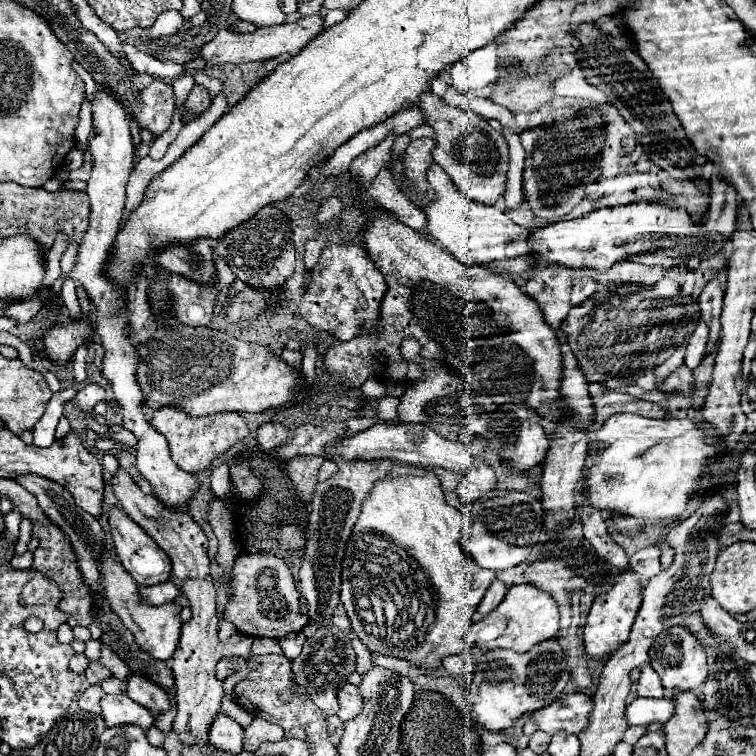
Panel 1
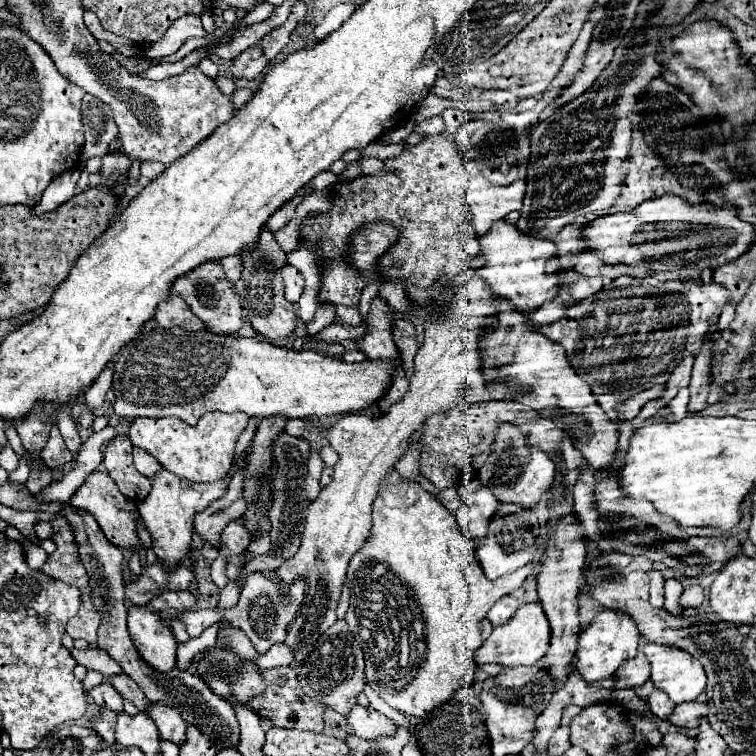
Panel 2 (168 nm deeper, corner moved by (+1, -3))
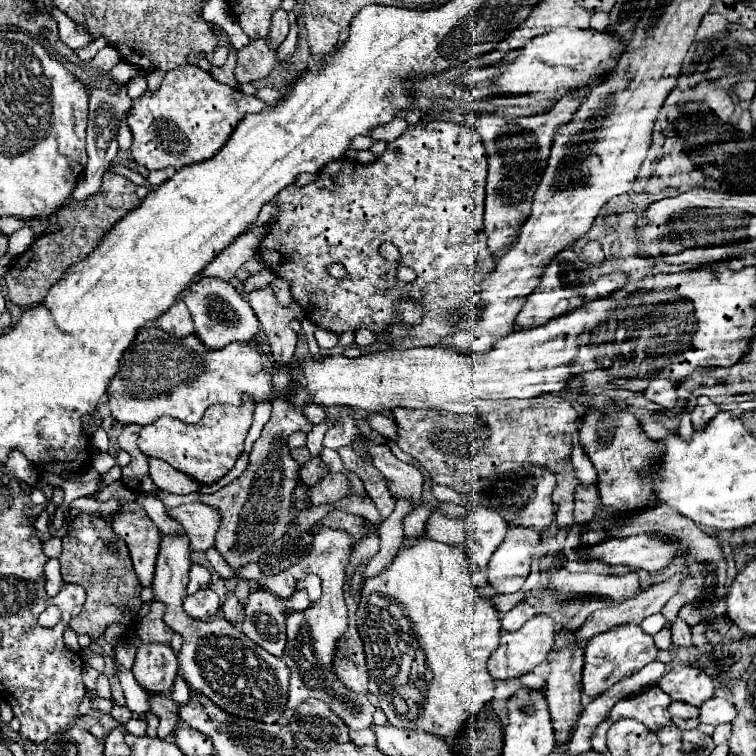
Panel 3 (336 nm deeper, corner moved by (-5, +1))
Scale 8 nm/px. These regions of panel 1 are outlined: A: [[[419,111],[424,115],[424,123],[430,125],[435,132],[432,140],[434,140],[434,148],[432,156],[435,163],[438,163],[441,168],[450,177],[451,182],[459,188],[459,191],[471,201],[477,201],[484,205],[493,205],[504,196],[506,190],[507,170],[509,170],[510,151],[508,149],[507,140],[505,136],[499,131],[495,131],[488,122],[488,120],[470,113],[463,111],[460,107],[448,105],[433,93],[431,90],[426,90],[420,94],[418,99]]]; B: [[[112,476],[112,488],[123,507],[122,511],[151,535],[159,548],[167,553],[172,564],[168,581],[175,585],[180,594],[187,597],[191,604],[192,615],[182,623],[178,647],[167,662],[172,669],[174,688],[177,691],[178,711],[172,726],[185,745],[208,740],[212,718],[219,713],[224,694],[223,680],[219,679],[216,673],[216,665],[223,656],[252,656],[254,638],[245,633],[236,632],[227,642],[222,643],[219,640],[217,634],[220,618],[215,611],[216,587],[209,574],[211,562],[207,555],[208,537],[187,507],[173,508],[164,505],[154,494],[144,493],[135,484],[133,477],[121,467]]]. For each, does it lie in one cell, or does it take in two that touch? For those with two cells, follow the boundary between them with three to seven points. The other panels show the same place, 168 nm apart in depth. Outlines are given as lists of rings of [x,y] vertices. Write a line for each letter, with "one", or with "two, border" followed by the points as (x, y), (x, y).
A: one
B: one

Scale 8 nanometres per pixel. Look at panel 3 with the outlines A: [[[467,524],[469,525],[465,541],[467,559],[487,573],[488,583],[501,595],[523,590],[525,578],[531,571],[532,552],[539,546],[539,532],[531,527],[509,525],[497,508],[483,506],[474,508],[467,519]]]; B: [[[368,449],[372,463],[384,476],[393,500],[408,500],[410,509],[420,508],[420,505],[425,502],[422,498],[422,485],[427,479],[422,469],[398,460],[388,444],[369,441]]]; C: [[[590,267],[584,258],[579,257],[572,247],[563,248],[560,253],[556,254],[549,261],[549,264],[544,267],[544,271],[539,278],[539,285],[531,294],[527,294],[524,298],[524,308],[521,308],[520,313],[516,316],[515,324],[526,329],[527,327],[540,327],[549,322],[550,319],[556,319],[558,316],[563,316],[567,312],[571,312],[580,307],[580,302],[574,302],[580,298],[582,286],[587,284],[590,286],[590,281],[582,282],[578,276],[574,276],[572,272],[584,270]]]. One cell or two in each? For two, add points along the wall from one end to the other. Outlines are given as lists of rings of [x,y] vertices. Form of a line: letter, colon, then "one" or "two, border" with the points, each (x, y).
A: two, border (509, 525), (503, 539), (491, 553), (488, 563), (484, 568), (485, 570)
B: one
C: one

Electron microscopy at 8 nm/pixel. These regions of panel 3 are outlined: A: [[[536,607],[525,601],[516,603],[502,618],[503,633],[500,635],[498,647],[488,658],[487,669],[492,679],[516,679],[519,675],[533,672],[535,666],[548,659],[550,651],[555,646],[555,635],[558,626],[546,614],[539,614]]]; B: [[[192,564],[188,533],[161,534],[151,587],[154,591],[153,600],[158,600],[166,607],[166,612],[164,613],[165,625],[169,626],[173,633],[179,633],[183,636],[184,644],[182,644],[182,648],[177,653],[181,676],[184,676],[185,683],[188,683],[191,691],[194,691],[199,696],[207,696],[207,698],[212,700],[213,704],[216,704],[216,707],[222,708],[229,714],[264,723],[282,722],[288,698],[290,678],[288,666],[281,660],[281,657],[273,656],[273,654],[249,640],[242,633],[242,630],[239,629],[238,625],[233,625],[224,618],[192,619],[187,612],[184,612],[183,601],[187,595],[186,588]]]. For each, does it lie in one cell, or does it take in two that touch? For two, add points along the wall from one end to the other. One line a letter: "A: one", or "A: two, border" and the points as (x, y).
A: two, border (537, 613), (522, 627), (504, 632)
B: one

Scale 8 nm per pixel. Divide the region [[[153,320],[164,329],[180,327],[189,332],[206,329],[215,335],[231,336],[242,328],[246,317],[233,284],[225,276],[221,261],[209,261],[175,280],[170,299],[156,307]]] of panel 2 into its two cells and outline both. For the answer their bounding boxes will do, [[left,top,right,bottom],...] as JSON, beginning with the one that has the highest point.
[[172,261,246,336],[153,294,205,332]]

